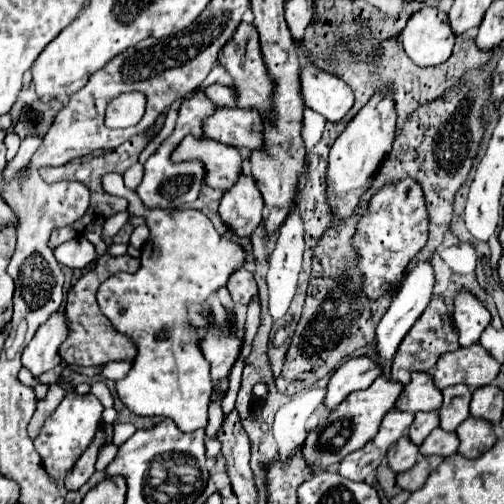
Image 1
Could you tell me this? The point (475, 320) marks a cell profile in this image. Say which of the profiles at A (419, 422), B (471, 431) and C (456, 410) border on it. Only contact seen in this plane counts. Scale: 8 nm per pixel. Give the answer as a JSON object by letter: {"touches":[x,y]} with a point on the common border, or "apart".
{"A":"apart","B":"apart","C":"apart"}

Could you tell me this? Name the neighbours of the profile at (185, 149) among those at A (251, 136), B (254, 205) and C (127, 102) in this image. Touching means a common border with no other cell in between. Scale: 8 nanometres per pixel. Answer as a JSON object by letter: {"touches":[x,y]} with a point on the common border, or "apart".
{"A":{"touches":[221,142]},"B":{"touches":[234,183]},"C":"apart"}

